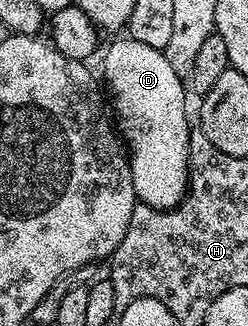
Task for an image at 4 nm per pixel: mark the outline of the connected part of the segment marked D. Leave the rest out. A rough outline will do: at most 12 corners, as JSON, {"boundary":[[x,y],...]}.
{"boundary":[[109,44],[103,81],[134,192],[188,193],[186,82],[163,50]]}

